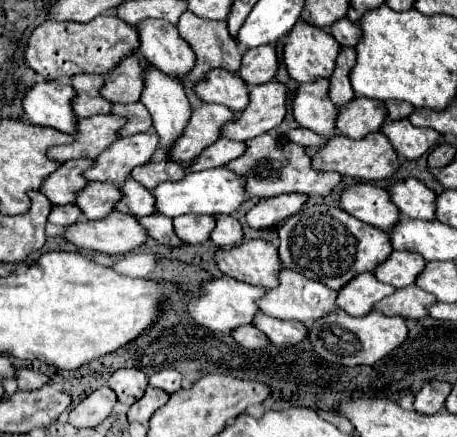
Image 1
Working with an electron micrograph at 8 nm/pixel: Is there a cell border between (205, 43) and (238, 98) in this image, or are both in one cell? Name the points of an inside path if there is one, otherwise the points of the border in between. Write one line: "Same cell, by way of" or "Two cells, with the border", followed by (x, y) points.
Two cells, with the border (190, 89), (195, 82), (201, 81), (201, 78), (204, 78), (210, 69), (222, 68), (230, 71), (230, 73), (237, 73)

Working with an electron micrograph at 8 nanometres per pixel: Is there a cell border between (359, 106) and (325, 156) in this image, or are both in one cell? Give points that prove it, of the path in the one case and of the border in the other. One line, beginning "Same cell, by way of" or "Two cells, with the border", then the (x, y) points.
Two cells, with the border (338, 133), (345, 135), (350, 139), (361, 139), (362, 137), (368, 136), (370, 133), (375, 133), (380, 130)

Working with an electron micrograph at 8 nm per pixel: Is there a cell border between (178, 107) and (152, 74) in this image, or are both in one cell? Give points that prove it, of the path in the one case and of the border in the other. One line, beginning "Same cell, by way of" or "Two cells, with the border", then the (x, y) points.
Same cell, by way of (168, 89)

